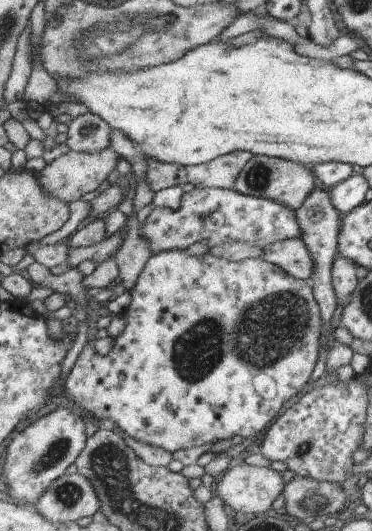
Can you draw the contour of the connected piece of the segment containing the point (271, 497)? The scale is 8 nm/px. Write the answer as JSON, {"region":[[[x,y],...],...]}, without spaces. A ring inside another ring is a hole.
{"region":[[[243,464],[230,470],[219,482],[218,495],[235,512],[265,515],[284,494],[289,482],[269,466]]]}

